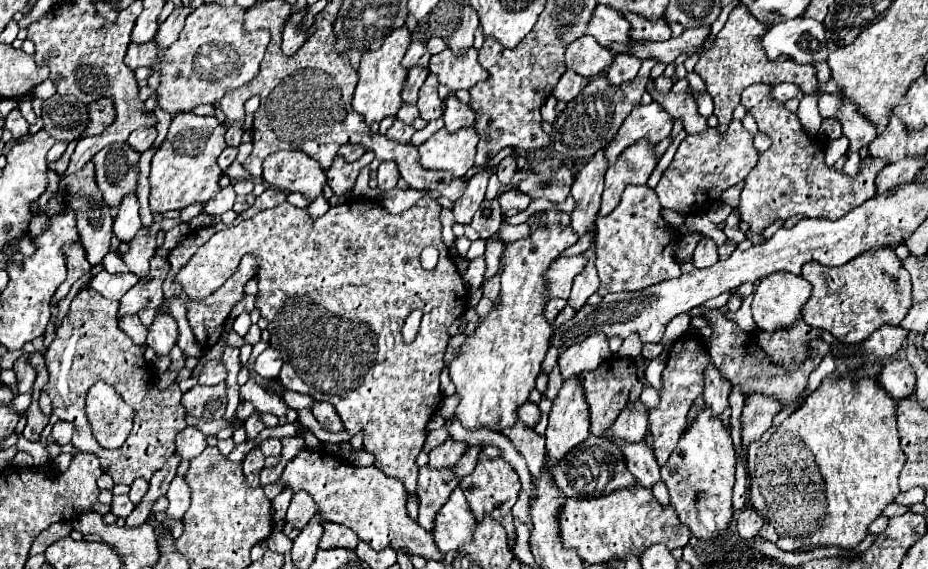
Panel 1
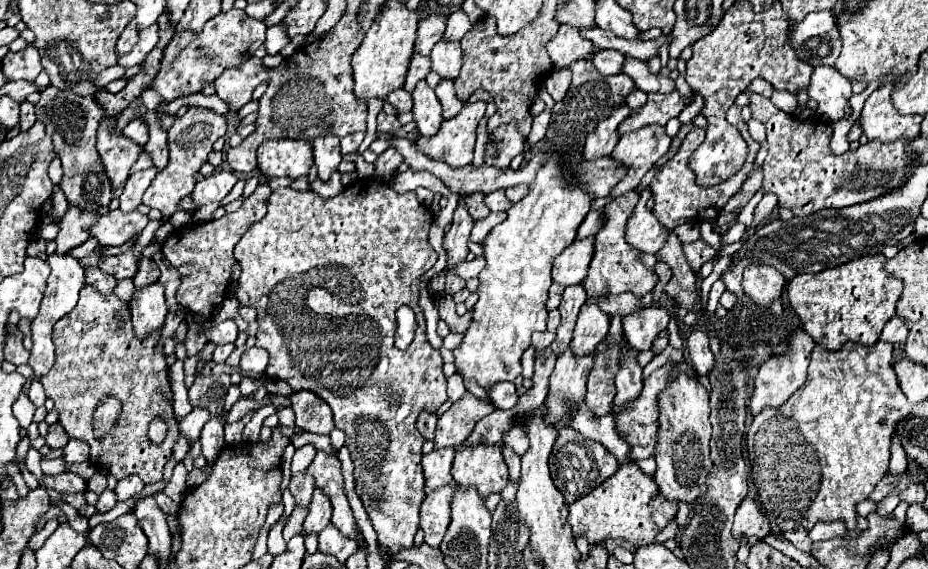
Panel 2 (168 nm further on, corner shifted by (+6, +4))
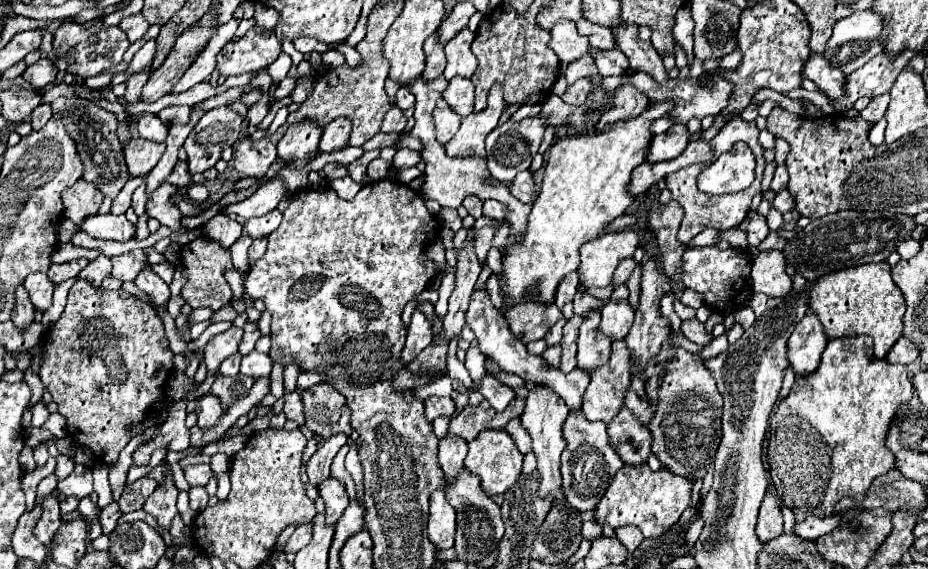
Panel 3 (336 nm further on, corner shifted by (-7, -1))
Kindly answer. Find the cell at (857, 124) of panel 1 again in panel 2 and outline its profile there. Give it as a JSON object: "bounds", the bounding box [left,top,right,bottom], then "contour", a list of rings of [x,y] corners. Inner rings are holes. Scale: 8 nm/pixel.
{"bounds":[807,66,851,122],"contour":[[[815,66],[807,94],[819,102],[817,118],[837,122],[845,116],[851,98],[851,82],[833,66]]]}

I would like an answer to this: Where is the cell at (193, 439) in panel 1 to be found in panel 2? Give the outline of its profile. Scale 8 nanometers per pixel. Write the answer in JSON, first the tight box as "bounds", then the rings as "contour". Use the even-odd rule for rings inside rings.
{"bounds":[179,406,211,444],"contour":[[[201,406],[193,408],[193,412],[189,412],[189,414],[179,422],[181,434],[183,434],[191,444],[197,442],[201,430],[203,430],[205,422],[209,422],[209,418],[211,418],[211,414],[209,414],[207,408],[201,408]]]}

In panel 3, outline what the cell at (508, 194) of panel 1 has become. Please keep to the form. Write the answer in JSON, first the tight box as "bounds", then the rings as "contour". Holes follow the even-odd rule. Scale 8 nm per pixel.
{"bounds":[484,199,508,219],"contour":[[[488,199],[488,201],[484,201],[484,215],[492,217],[492,219],[504,219],[508,215],[508,207],[504,207],[500,201]]]}

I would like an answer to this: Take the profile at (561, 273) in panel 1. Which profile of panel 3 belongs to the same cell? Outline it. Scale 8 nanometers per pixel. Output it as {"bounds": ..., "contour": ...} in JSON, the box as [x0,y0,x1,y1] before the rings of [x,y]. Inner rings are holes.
{"bounds":[576,229,640,287],"contour":[[[632,229],[626,233],[604,233],[602,237],[584,243],[580,247],[580,265],[576,269],[580,285],[606,287],[612,281],[618,261],[632,257],[638,245],[640,237]]]}

